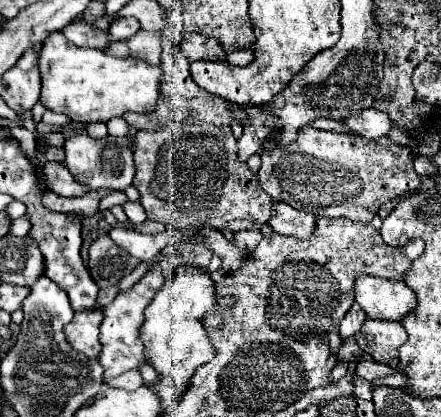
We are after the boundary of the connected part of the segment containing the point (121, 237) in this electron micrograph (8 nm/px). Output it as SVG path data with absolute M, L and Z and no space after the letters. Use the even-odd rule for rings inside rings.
M111 229L109 237L113 243L129 253L131 257L137 257L145 263L151 263L161 249L169 245L169 235L167 233L155 233L155 235L145 235L133 229Z

